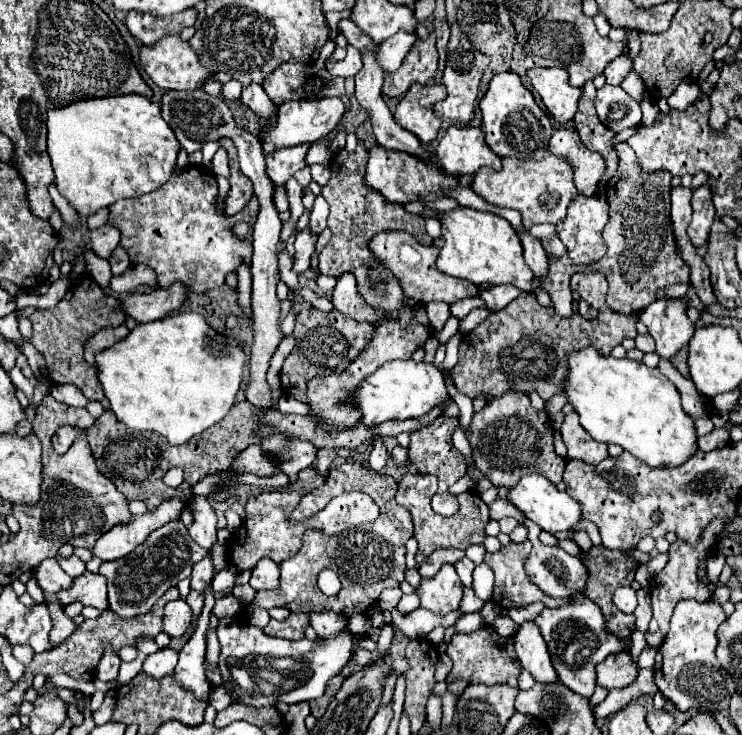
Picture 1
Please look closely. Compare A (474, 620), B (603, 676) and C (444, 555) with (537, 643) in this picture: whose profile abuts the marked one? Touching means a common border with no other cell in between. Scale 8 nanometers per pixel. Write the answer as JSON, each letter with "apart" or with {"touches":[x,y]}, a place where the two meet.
{"A":"apart","B":"apart","C":"apart"}

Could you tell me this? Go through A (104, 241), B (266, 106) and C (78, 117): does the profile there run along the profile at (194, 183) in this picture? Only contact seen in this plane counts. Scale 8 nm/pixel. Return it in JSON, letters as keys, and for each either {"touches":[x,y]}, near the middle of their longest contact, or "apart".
{"A":{"touches":[116,229]},"B":"apart","C":{"touches":[144,194]}}

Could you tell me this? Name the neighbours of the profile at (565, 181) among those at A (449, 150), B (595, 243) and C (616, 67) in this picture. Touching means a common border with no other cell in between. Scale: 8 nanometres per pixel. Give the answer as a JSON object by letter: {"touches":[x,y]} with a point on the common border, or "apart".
{"A":{"touches":[490,167]},"B":{"touches":[567,210]},"C":"apart"}

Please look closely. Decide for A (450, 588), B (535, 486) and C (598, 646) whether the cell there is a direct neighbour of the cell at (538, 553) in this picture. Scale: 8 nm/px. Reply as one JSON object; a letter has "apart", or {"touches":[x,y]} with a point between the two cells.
{"A":"apart","B":{"touches":[534,522]},"C":{"touches":[573,593]}}

